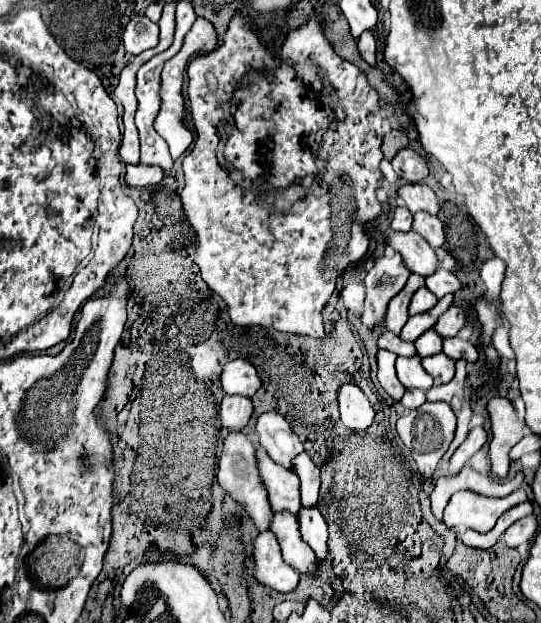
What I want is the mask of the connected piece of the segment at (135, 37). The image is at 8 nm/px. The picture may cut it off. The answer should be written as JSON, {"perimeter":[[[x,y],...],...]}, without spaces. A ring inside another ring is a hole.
{"perimeter":[[[133,16],[123,30],[123,46],[129,54],[137,56],[143,50],[155,48],[159,42],[159,28],[147,16]]]}

